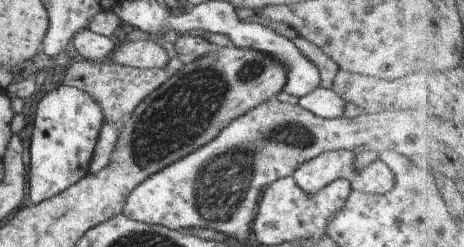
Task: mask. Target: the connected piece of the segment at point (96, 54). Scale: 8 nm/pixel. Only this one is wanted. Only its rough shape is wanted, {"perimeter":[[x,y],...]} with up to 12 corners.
{"perimeter":[[84,29],[73,37],[78,59],[105,61],[116,41]]}

